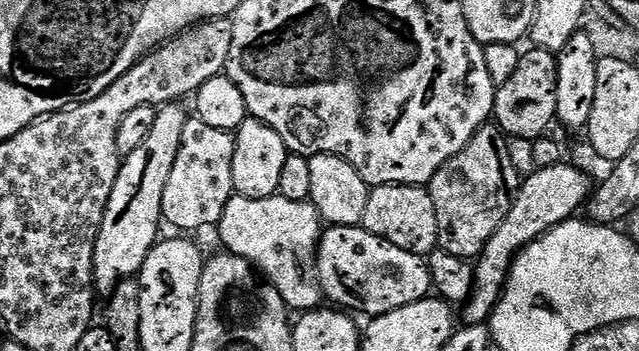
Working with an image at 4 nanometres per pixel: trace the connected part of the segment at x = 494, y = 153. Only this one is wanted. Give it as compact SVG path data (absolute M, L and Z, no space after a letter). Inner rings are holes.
M480 127L467 146L455 158L447 161L447 165L443 165L443 169L439 169L439 173L435 173L433 180L427 184L431 201L435 201L435 217L439 217L440 250L455 253L455 257L476 260L485 252L485 246L491 241L491 237L495 237L499 225L503 225L509 212L511 188L518 182L517 167L513 164L513 151L509 146L510 140L500 127Z

